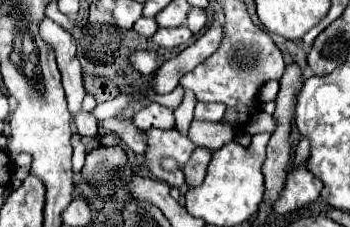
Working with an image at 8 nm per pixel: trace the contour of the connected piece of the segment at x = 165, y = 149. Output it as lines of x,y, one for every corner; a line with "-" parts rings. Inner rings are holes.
149,129
147,143
149,143
149,149
143,155
143,159
145,159
145,165
151,171
151,175
159,181
169,183
171,187
181,187
185,183
181,167
185,165
185,161
191,157
191,153
195,149
195,145
189,141
189,137
181,135
177,129
169,129
169,131
-
165,157
173,157
179,163
179,169
165,171
161,167
161,159
165,159

